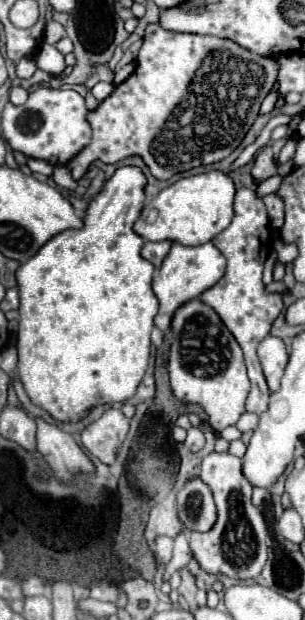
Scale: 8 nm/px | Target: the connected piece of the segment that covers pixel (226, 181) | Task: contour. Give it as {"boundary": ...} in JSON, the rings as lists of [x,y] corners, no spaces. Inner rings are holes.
{"boundary":[[[211,170],[197,176],[179,178],[175,184],[167,186],[153,200],[147,202],[139,220],[135,222],[135,232],[145,240],[171,240],[183,246],[199,246],[213,240],[221,230],[225,230],[233,216],[235,184],[229,174],[221,170]]]}

